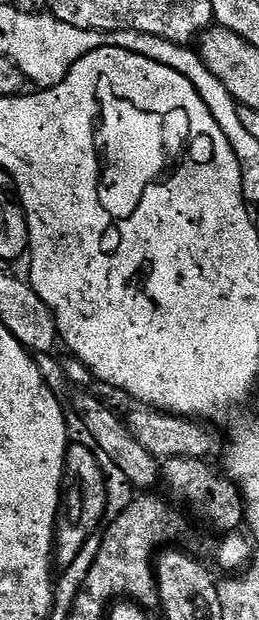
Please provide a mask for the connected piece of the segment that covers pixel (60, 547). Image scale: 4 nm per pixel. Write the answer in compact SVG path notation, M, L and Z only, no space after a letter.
M71 441L66 447L66 477L62 488L62 505L58 508L58 523L54 529L54 561L59 571L68 569L74 563L84 544L88 544L88 540L103 529L108 518L108 492L102 465L95 447L82 442Z

